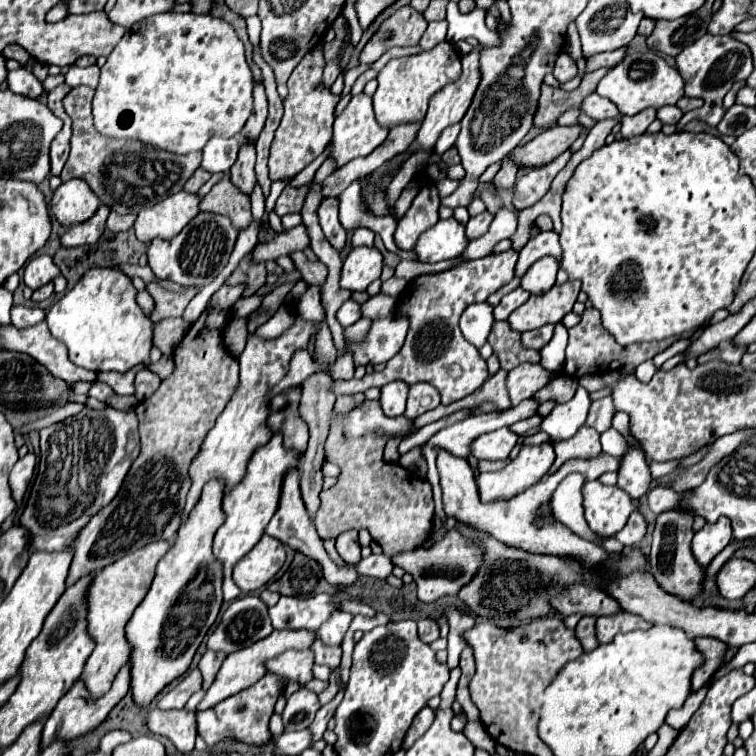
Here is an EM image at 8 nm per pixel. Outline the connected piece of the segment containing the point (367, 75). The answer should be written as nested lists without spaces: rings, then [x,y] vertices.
[[[369,69],[369,71],[365,71],[363,75],[359,75],[357,77],[357,81],[355,81],[355,85],[353,85],[353,89],[351,89],[351,95],[359,95],[361,91],[363,91],[363,87],[365,87],[365,83],[369,81],[369,79],[375,79],[377,77],[377,73],[373,71],[373,69]]]

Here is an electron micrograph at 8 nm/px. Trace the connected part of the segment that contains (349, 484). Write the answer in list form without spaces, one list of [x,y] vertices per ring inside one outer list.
[[[339,423],[331,425],[325,441],[325,459],[341,469],[337,483],[321,491],[321,507],[313,519],[321,539],[335,539],[347,529],[367,529],[383,549],[385,557],[413,551],[423,547],[433,531],[433,489],[427,479],[421,479],[415,471],[407,471],[397,463],[383,459],[385,437],[377,433],[363,435],[359,439],[343,439]]]

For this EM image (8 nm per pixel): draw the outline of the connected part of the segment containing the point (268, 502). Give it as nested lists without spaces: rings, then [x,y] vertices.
[[[275,433],[267,445],[259,447],[253,453],[245,479],[229,495],[223,497],[225,523],[217,529],[215,543],[213,543],[213,555],[215,555],[215,559],[219,559],[223,563],[223,597],[225,597],[225,601],[233,601],[241,595],[241,589],[231,579],[231,571],[237,565],[237,561],[241,561],[245,557],[245,553],[249,553],[249,549],[265,533],[269,519],[277,511],[283,475],[287,469],[299,465],[297,459],[299,459],[297,451],[283,449],[283,437],[281,437],[281,433]]]

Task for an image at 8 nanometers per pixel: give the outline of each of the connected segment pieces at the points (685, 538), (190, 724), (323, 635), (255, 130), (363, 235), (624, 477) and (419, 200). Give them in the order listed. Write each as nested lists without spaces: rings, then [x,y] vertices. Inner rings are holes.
[[[683,507],[665,511],[657,515],[655,531],[653,531],[653,543],[651,543],[651,555],[649,565],[651,573],[657,579],[657,583],[673,595],[679,595],[681,599],[693,599],[703,585],[703,567],[695,561],[691,553],[691,539],[693,539],[693,521],[695,515],[689,515]]]
[[[151,709],[149,717],[147,717],[147,725],[153,733],[171,739],[173,745],[177,747],[177,751],[183,755],[187,755],[195,749],[197,725],[195,725],[195,713],[193,711]]]
[[[345,611],[333,613],[331,619],[319,627],[319,631],[317,631],[319,639],[325,645],[337,645],[339,647],[345,633],[347,633],[347,629],[349,629],[349,625],[351,625],[351,621],[353,621],[351,613],[345,613]]]
[[[255,81],[253,97],[255,97],[253,111],[251,111],[251,117],[247,119],[245,129],[243,129],[243,137],[245,137],[245,139],[251,139],[251,141],[257,139],[259,131],[263,129],[265,117],[267,117],[267,97],[265,97],[265,87],[263,87],[261,81]]]
[[[359,227],[355,233],[353,233],[353,247],[357,245],[367,245],[371,247],[373,245],[373,239],[375,239],[375,233],[367,227]]]
[[[629,443],[625,455],[621,457],[621,467],[619,467],[619,481],[617,485],[627,491],[631,497],[639,499],[641,495],[647,493],[651,485],[651,471],[645,459],[645,451],[641,451],[641,443]]]
[[[427,183],[413,199],[413,205],[409,207],[407,215],[399,219],[399,225],[395,231],[397,247],[411,251],[417,245],[417,239],[421,237],[421,233],[425,233],[439,221],[437,209],[439,209],[437,185]]]

